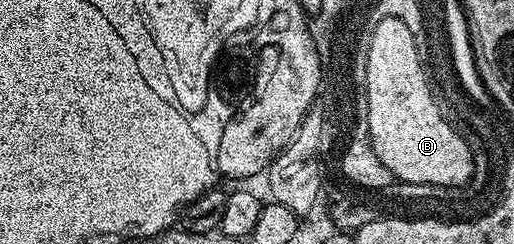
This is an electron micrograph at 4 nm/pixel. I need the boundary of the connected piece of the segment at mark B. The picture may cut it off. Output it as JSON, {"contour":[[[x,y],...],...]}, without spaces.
{"contour":[[[389,17],[377,25],[369,41],[365,80],[371,145],[400,183],[446,187],[467,185],[475,171],[469,145],[449,129],[447,116],[437,109],[418,60],[413,34],[405,21]]]}

